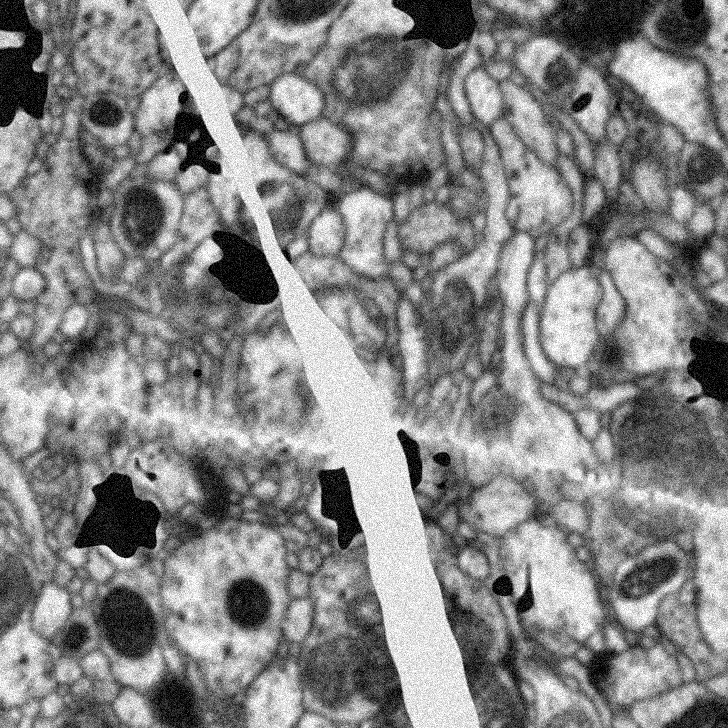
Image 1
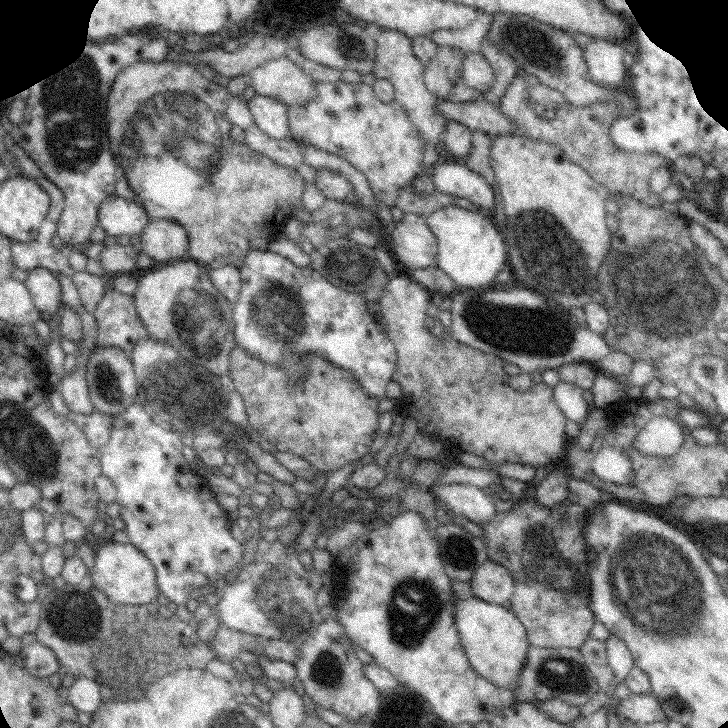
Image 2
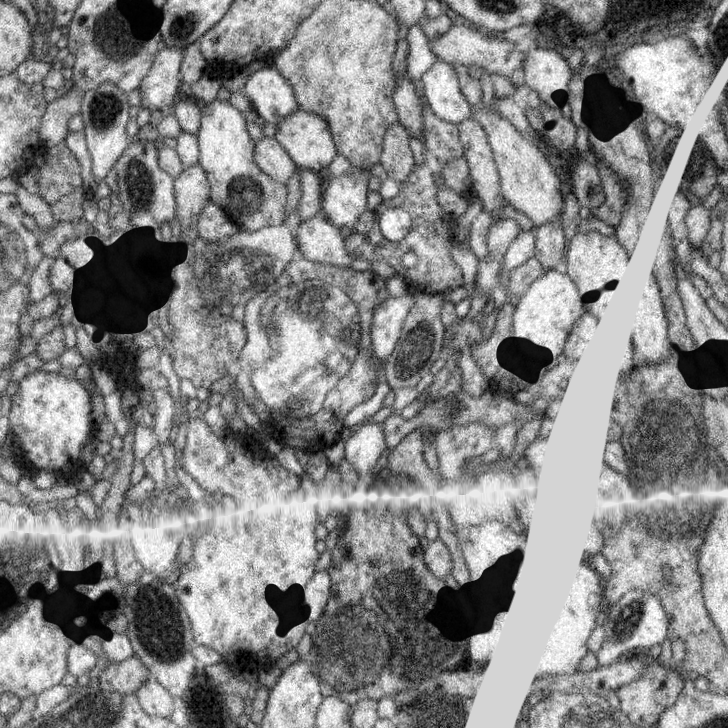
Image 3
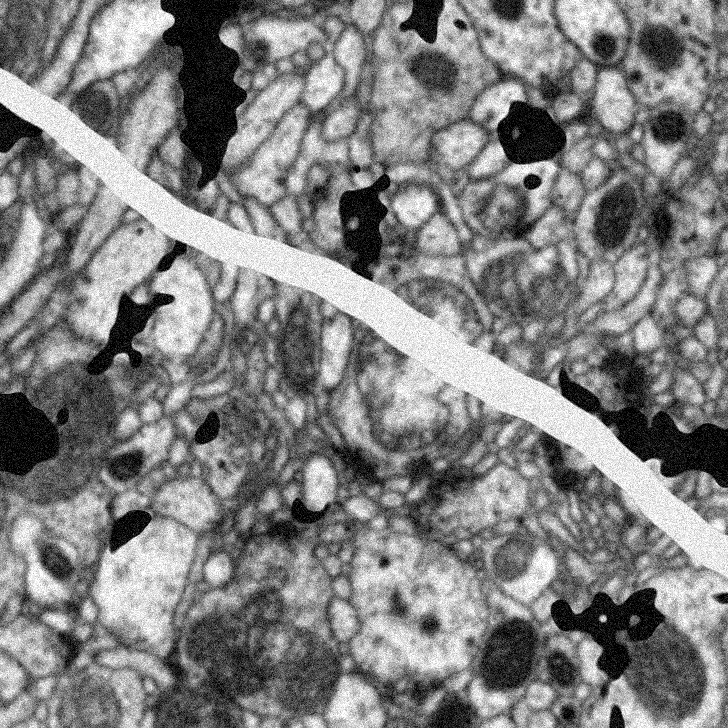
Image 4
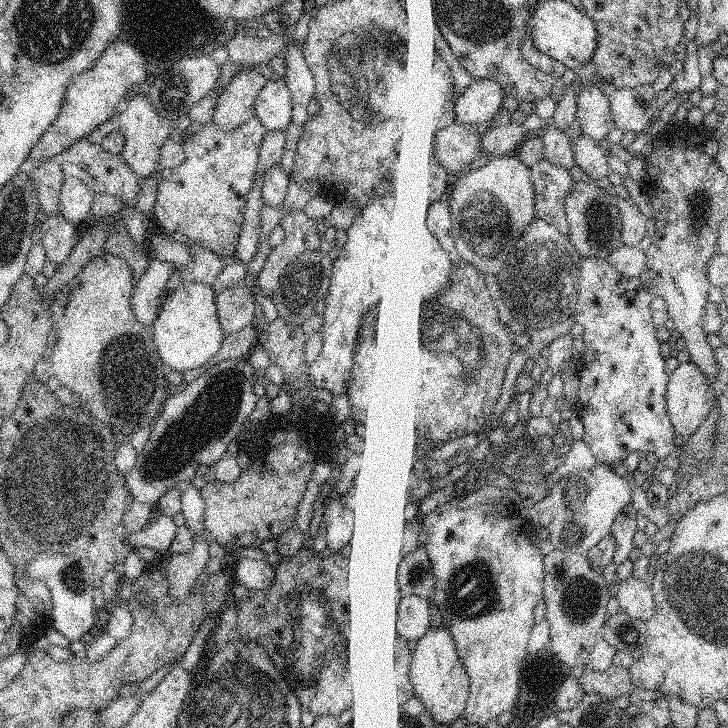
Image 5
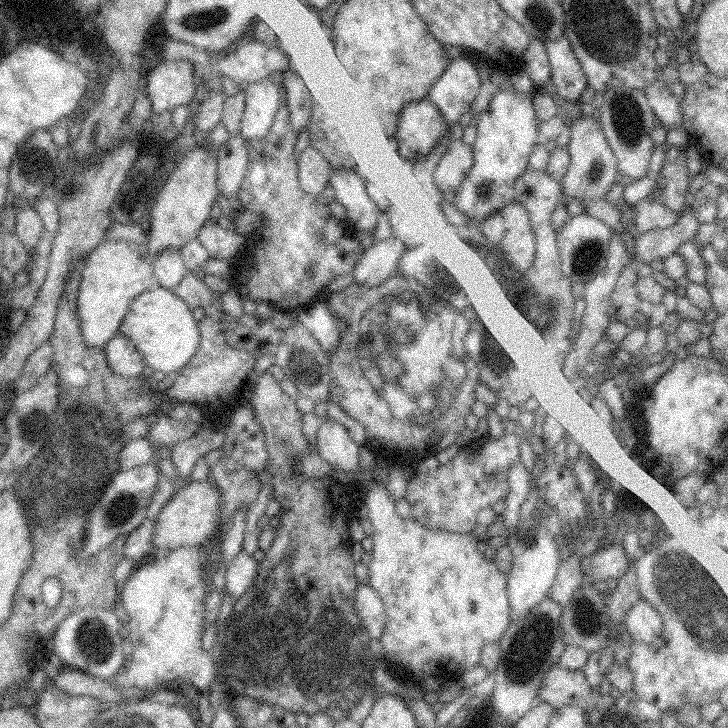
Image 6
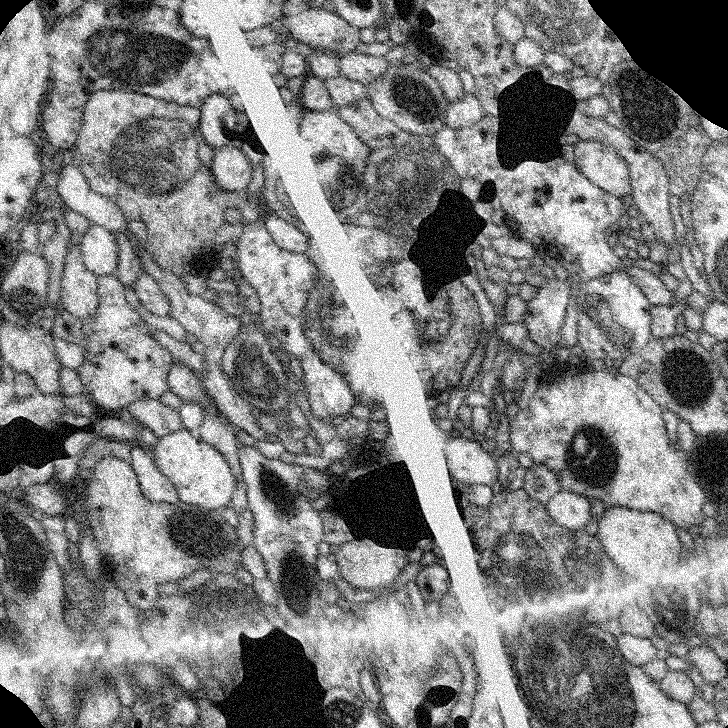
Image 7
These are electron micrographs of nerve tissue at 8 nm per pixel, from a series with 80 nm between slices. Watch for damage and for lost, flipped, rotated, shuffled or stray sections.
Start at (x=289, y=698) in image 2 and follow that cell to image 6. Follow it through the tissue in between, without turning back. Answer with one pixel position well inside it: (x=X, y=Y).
(x=645, y=626)

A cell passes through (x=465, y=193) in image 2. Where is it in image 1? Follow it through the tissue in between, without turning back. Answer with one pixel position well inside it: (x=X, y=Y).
(x=609, y=311)

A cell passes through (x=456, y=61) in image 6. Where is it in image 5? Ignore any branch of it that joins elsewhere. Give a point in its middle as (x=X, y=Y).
(x=480, y=104)

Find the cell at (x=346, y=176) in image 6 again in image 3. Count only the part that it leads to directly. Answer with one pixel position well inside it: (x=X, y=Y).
(x=343, y=200)

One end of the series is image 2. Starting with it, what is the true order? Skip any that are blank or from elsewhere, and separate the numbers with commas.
2, 5, 7, 1, 4, 3, 6

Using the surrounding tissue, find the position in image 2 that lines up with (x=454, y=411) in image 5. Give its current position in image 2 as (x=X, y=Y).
(x=337, y=441)

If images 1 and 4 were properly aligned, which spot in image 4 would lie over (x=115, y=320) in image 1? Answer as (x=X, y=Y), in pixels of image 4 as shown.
(x=611, y=332)

